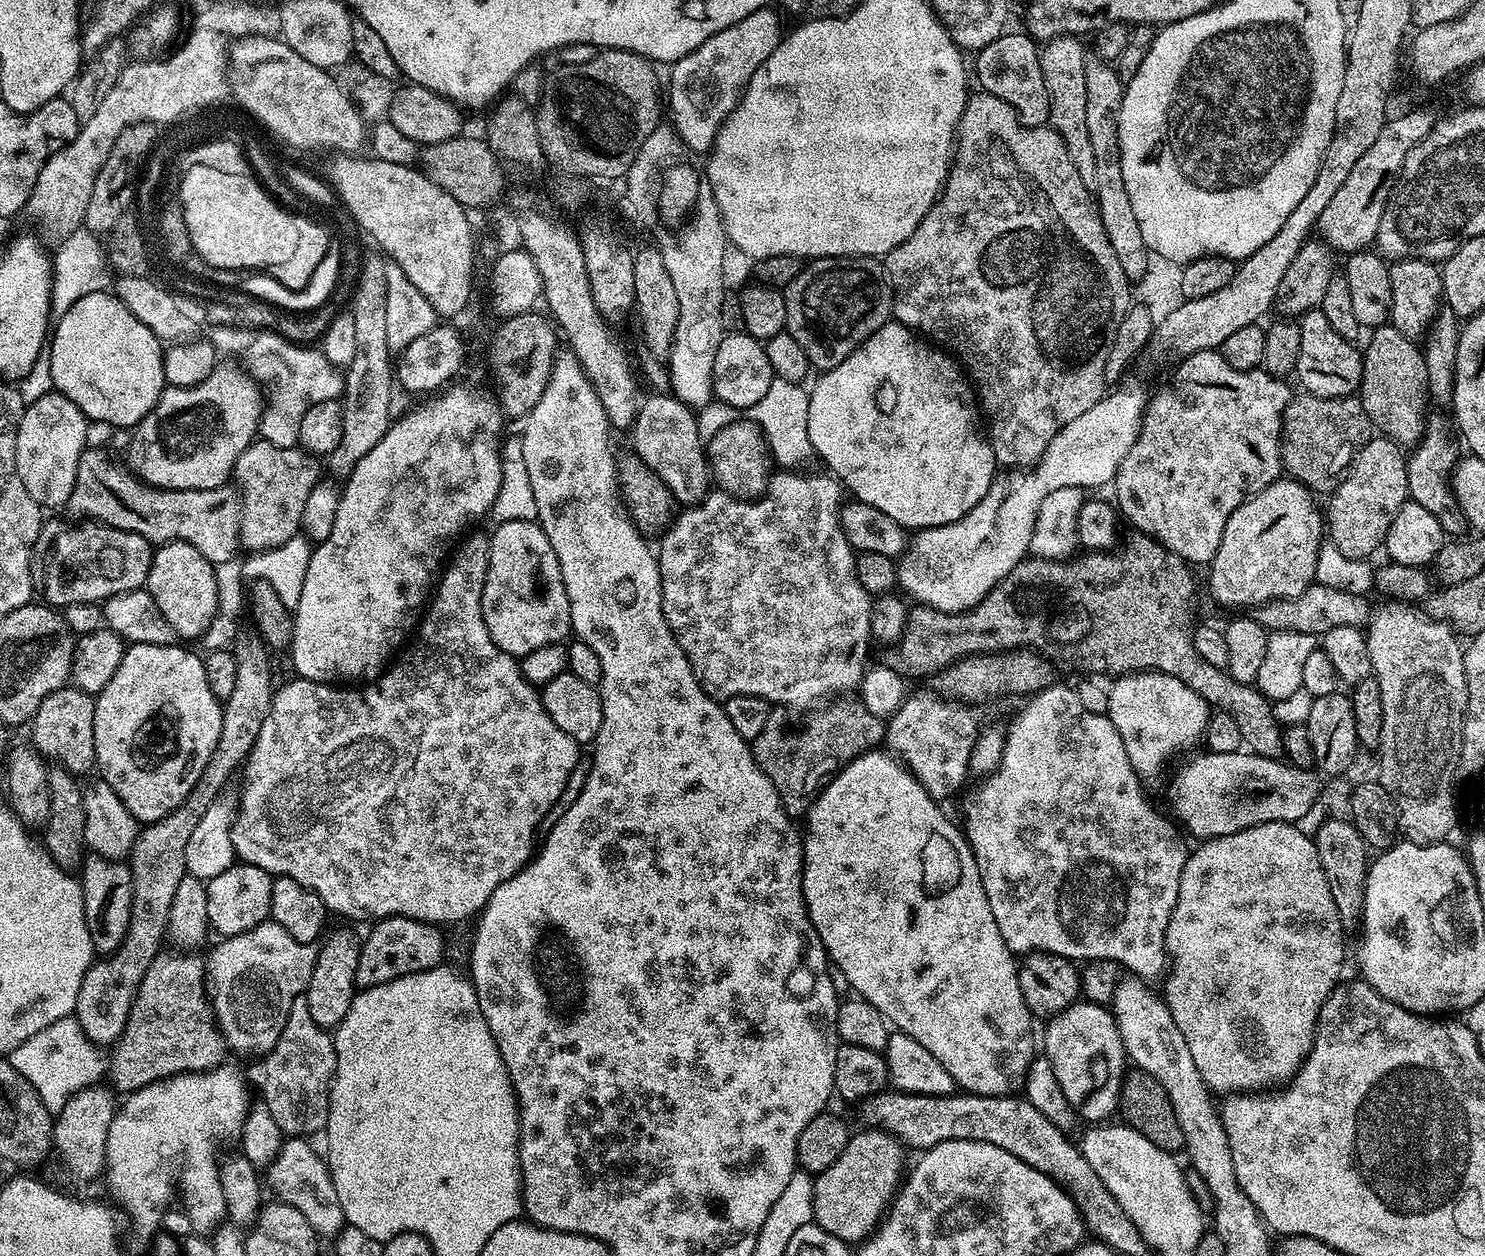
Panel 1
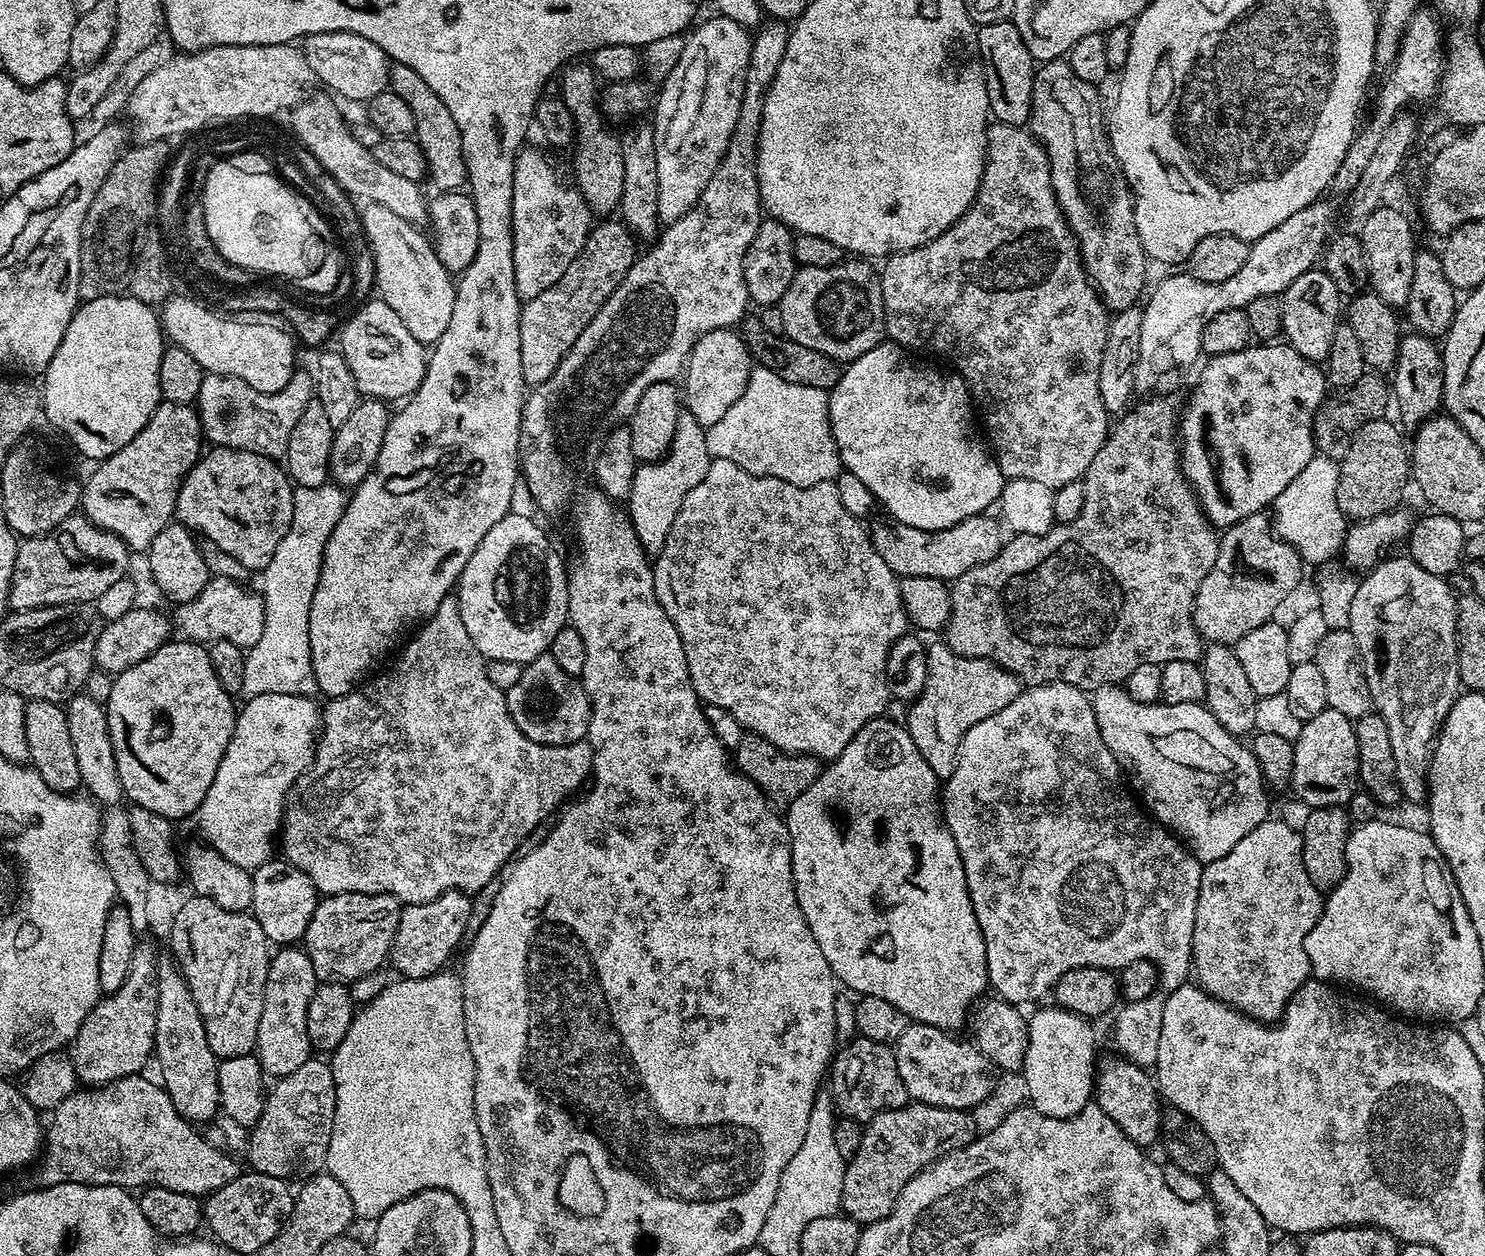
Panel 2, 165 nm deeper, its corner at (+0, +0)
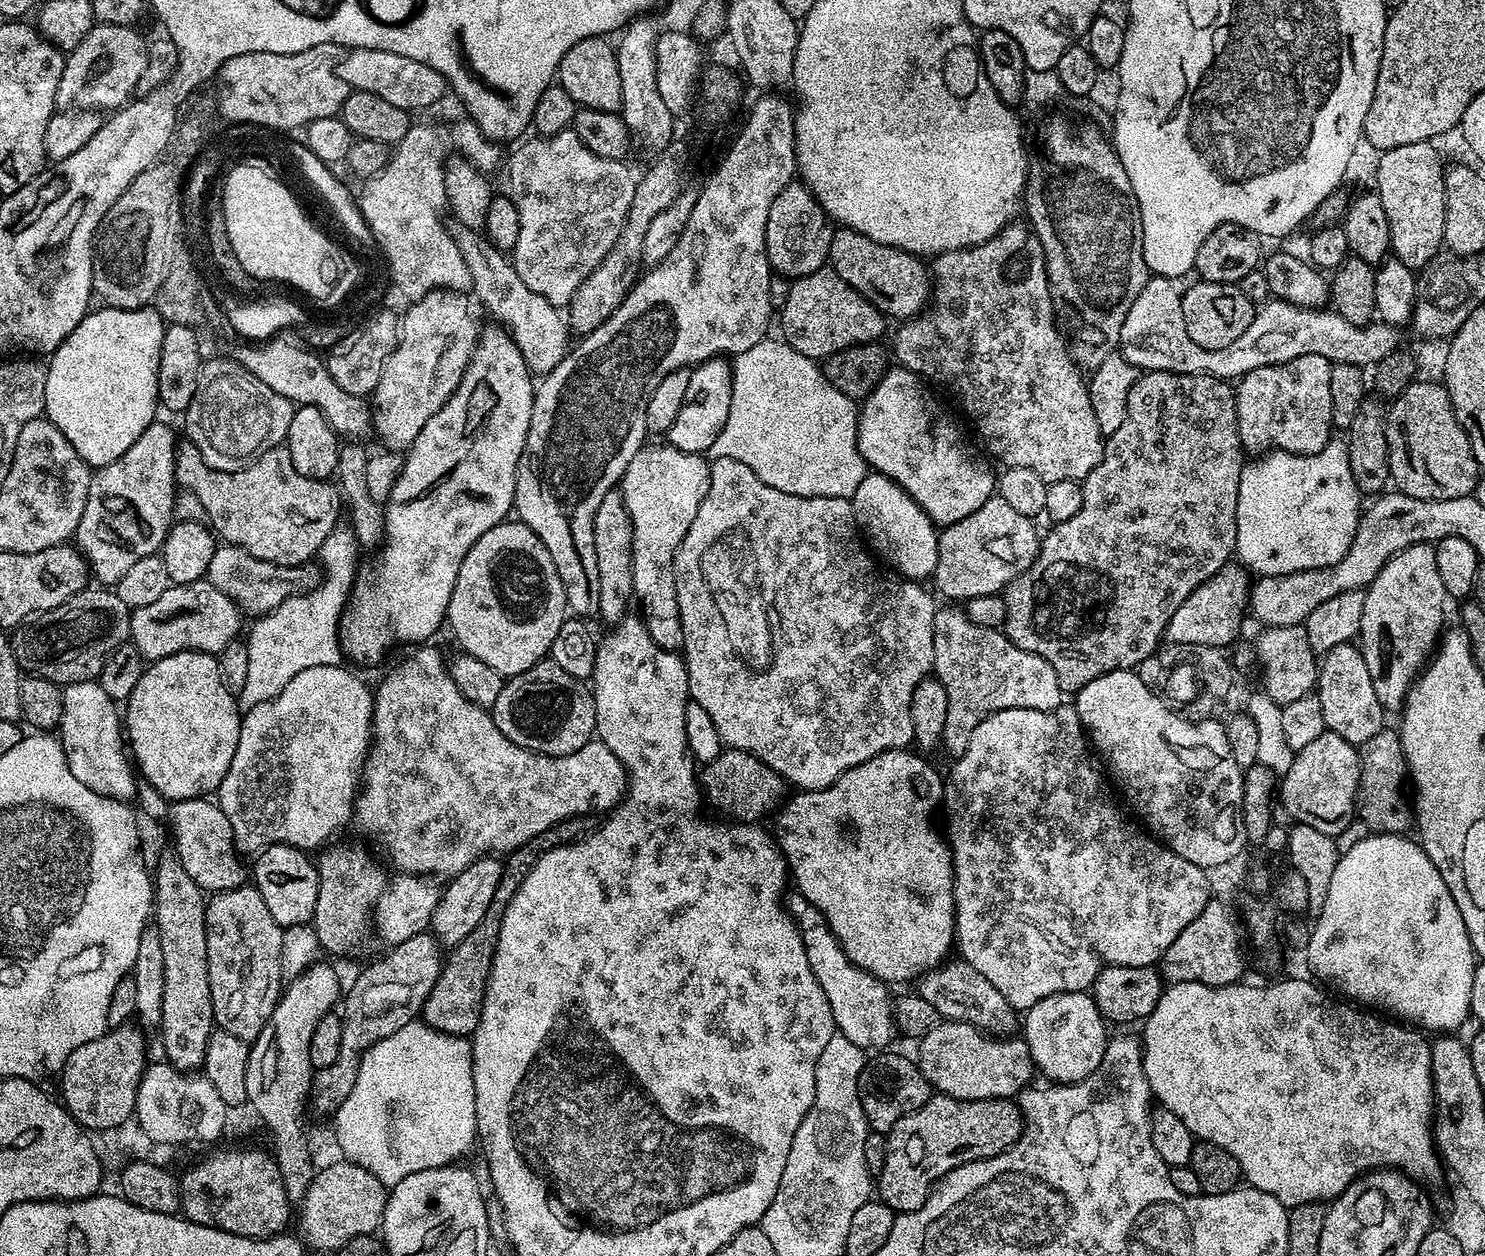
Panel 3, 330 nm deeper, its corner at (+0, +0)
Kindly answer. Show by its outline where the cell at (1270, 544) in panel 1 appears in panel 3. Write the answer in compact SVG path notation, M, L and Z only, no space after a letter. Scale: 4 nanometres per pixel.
M1229 562L1224 568L1213 574L1208 581L1202 586L1198 586L1198 590L1194 590L1186 598L1186 602L1182 602L1182 606L1178 606L1178 610L1174 610L1174 618L1170 618L1167 628L1164 631L1165 641L1171 644L1186 645L1202 645L1212 646L1214 648L1226 648L1226 645L1233 642L1237 636L1240 626L1244 620L1244 612L1250 608L1250 572L1243 563Z

